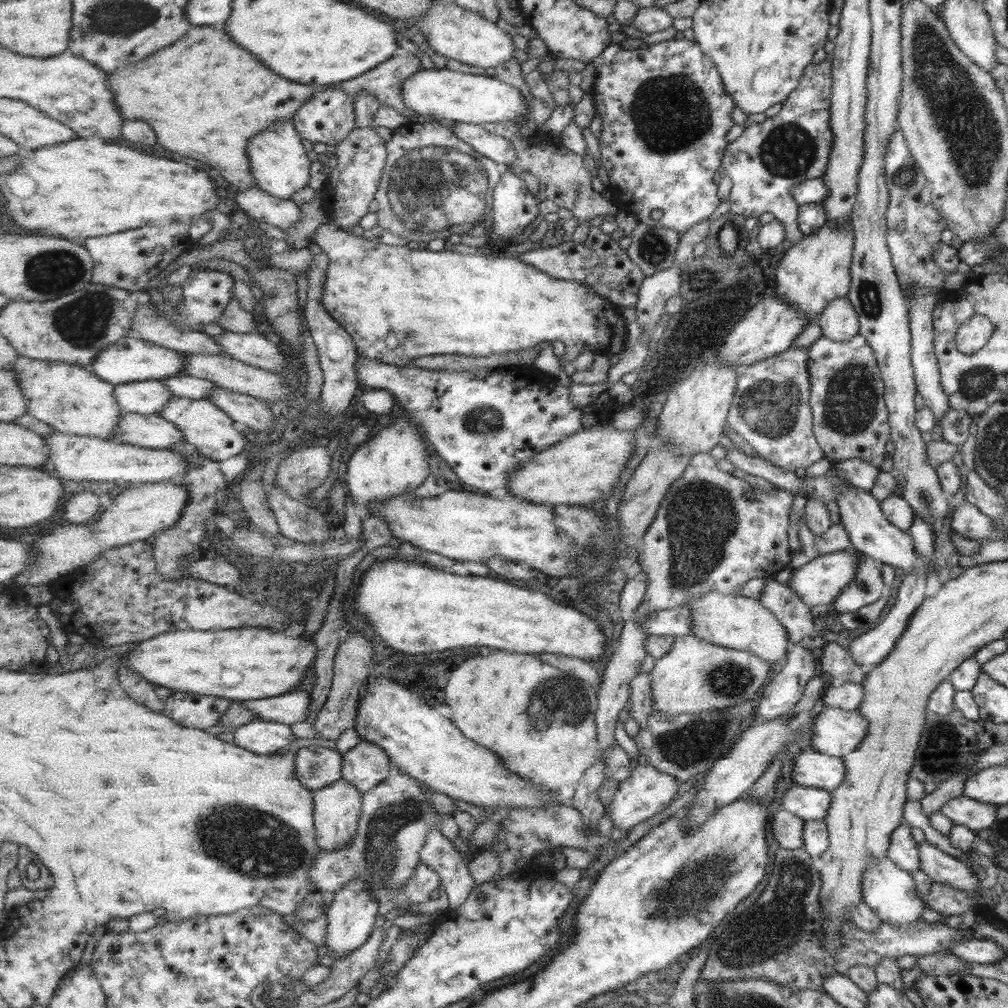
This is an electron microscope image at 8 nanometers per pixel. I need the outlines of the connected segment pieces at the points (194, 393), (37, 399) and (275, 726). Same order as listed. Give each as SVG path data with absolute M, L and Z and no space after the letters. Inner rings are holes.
M185 372L177 374L177 376L169 376L169 378L161 378L161 381L173 391L177 397L193 398L193 400L207 399L211 392L215 392L220 388L217 383L199 378L193 375L188 375Z
M28 357L19 358L19 362L11 366L11 371L17 371L23 393L29 401L27 413L31 416L53 426L57 432L114 439L125 410L118 403L115 385L110 381L87 372L85 367L77 364Z
M263 719L239 726L233 732L235 743L262 755L272 754L285 746L294 748L301 744L299 739L293 737L290 724Z

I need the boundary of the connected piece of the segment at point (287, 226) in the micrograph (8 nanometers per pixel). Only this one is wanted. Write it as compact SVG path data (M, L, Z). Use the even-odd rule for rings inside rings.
M258 186L251 190L237 190L235 202L251 218L283 230L291 230L305 218L303 209L291 199L273 196Z

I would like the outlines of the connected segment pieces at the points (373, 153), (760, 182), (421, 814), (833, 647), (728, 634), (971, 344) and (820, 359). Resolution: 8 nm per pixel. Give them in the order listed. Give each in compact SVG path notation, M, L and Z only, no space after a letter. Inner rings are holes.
M358 128L336 146L337 166L329 171L328 178L334 190L334 198L327 198L326 212L342 232L351 229L369 214L369 204L376 200L375 196L383 178L383 170L387 166L388 149L385 140L373 131L373 128Z
M829 62L807 64L795 88L781 102L781 109L771 117L765 117L761 123L751 122L743 133L726 147L723 155L723 174L731 180L731 189L727 197L729 211L746 218L758 217L770 212L785 227L785 239L796 243L803 237L796 221L799 205L791 199L791 188L807 179L821 177L829 160L832 148L831 127L829 127L829 104L831 96L831 66Z
M399 771L399 774L367 791L363 796L363 812L355 839L339 850L321 849L317 856L311 870L311 879L317 890L337 893L353 880L361 878L379 902L397 898L399 890L407 886L407 882L417 874L419 864L424 862L422 850L429 830L442 829L439 822L443 814L437 812L427 790L432 792L423 781Z
M833 641L821 649L822 653L818 654L817 658L819 670L828 672L837 681L850 680L860 683L865 678L866 667L855 663L855 659L846 648Z
M709 592L707 595L695 597L688 606L692 608L694 618L694 632L691 634L701 637L704 641L749 652L753 656L761 657L769 665L777 662L781 656L786 656L785 648L789 640L787 630L757 599Z
M973 314L955 330L953 340L956 351L975 354L988 341L991 331L991 322L985 316Z
M859 334L846 341L834 341L820 336L807 347L807 375L809 375L811 431L822 456L831 462L859 458L881 471L885 442L890 440L889 427L887 409L883 402L883 383L869 343Z

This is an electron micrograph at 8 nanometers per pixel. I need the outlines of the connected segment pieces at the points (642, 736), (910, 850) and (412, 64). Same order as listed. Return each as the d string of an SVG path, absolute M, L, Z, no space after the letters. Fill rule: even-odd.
M751 701L737 703L723 709L707 709L699 713L682 715L661 714L657 710L649 715L647 727L641 728L632 740L651 766L671 774L681 782L701 777L714 763L715 759L724 758L741 738L741 722L754 712L757 704Z
M902 820L891 830L886 857L901 870L906 870L908 873L919 870L919 851L917 851L917 843L911 837L911 825L909 823Z
M398 52L391 61L379 64L378 68L367 72L358 78L335 83L333 88L343 88L349 96L355 97L363 92L369 92L379 98L383 106L393 106L397 112L401 112L410 122L415 120L419 113L413 111L403 99L403 85L416 76L421 68L421 60L411 53Z

